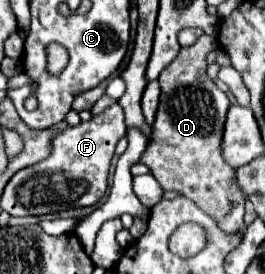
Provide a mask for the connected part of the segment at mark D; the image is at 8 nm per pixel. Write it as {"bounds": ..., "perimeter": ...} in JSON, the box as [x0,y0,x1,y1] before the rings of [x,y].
{"bounds":[140,35,244,235],"perimeter":[[[202,35],[194,45],[182,47],[176,59],[160,73],[160,105],[140,163],[150,169],[164,191],[176,191],[192,199],[224,233],[232,235],[244,227],[244,195],[236,187],[234,169],[226,167],[220,155],[220,135],[230,101],[206,75],[206,55],[212,49],[216,49],[216,39]]]}

